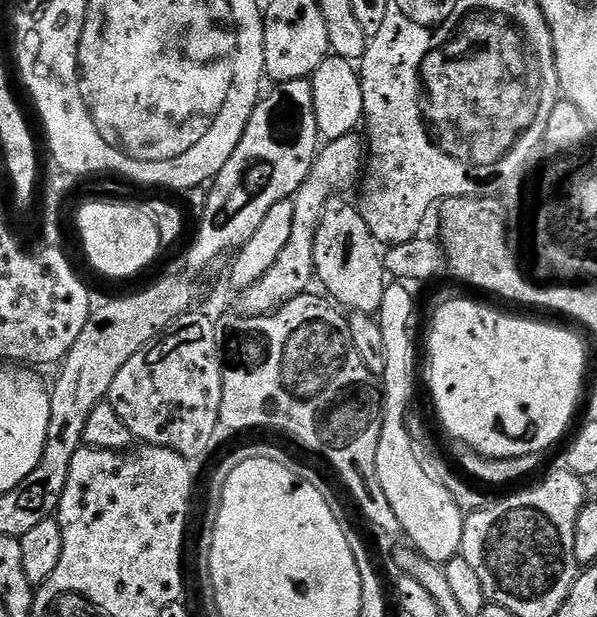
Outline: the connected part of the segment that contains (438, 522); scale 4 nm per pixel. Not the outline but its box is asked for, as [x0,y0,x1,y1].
[374,280,466,564]

